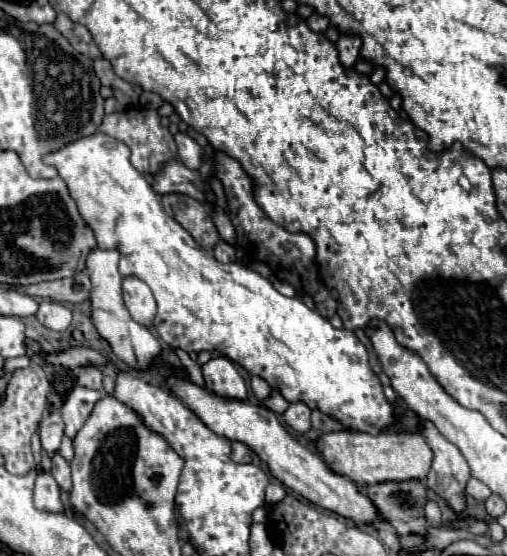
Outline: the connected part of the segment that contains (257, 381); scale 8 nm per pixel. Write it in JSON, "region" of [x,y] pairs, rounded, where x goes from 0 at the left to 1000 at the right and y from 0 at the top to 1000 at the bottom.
{"region":[[[495,676],[495,698],[499,698],[499,705],[503,705],[503,712],[511,719],[527,716],[531,705],[535,705],[535,694],[519,680],[511,680],[511,676]]]}

